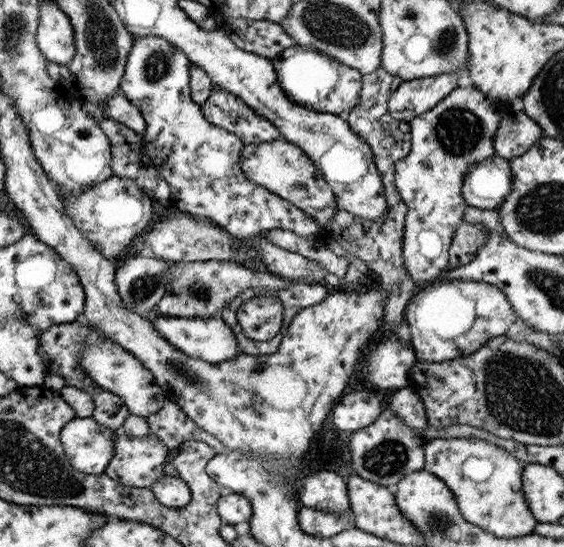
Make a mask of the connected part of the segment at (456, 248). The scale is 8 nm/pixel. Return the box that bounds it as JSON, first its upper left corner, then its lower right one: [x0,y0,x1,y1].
[448,220,487,272]

